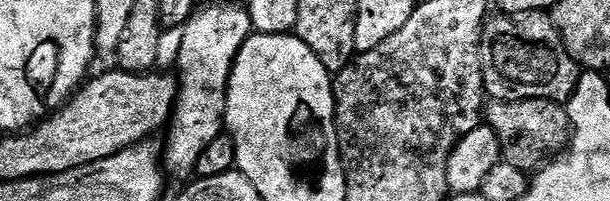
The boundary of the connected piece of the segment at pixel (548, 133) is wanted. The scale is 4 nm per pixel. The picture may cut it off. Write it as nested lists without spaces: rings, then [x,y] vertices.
[[[526,97],[524,101],[492,100],[486,106],[485,121],[502,142],[502,160],[524,171],[538,170],[548,159],[564,152],[571,139],[572,124],[566,108],[550,97]]]

